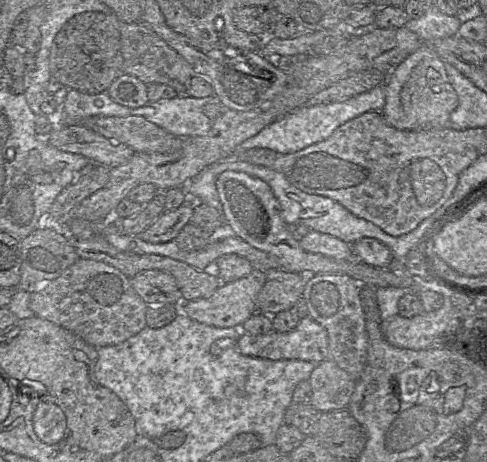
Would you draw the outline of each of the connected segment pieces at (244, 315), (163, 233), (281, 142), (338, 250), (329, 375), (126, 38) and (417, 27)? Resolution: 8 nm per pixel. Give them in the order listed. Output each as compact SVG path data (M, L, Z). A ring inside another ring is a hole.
M253 269L246 277L230 283L222 283L209 297L182 301L180 311L200 323L215 327L241 327L242 324L257 313L256 301L259 292L265 284L265 273Z
M190 197L177 209L164 211L160 217L141 235L150 243L166 243L176 238L182 228L191 222L195 207Z
M384 84L342 102L300 107L263 128L240 144L239 150L267 148L281 154L300 151L327 139L342 124L366 112L381 112L386 101Z
M311 230L299 240L299 243L305 251L310 253L346 261L360 261L352 245L329 234Z
M325 359L312 371L311 405L320 412L346 409L354 392L356 381L333 360Z
M120 21L120 32L124 73L136 76L145 84L167 84L172 86L179 95L187 94L190 80L195 73L176 50L142 21L134 23Z
M429 6L420 18L409 20L404 26L423 40L434 40L458 35L460 25L459 16L449 16L438 7Z

